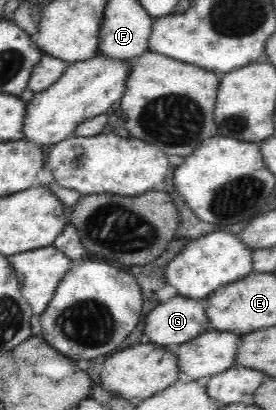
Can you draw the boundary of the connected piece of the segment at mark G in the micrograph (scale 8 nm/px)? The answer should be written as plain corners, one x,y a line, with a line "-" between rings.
178,294
153,307
143,328
149,343
176,348
211,330
203,302
204,299
190,299

